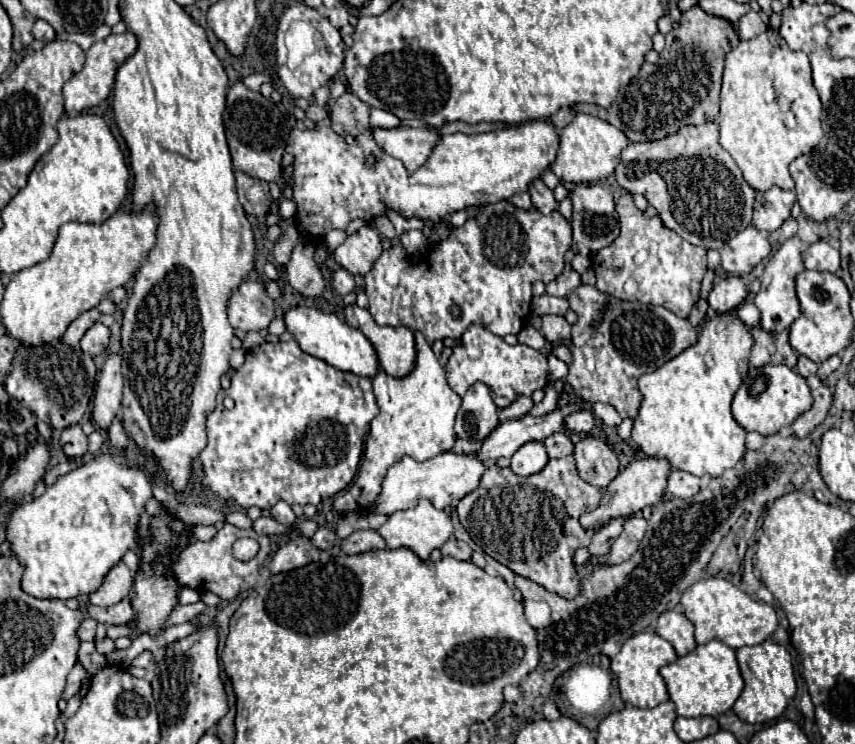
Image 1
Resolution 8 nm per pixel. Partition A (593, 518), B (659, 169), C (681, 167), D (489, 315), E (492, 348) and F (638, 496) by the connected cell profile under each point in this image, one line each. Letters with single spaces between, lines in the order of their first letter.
A F
B C
D
E

